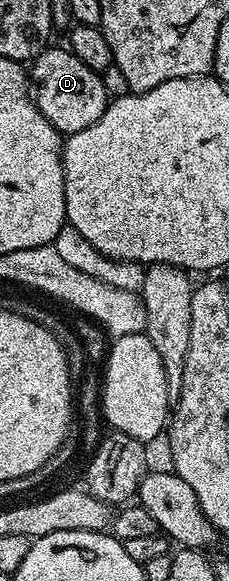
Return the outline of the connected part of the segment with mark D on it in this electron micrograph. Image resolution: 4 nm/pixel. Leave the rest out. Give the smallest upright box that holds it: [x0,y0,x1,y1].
[29,46,109,137]

